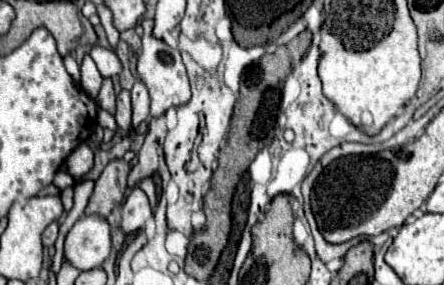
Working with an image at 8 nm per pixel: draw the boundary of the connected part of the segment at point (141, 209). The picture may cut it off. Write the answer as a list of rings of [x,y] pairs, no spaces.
[[[135,187],[123,205],[123,221],[121,227],[125,233],[133,233],[143,227],[143,223],[151,217],[151,205],[141,187]]]

